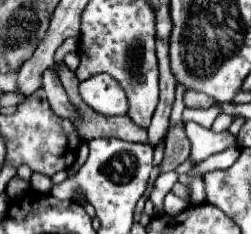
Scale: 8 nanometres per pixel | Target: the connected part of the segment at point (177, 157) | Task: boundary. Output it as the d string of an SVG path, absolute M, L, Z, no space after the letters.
M178 84L175 90L175 101L172 106L170 115L170 126L167 134L167 142L165 142L165 156L163 162L159 164L159 172L169 172L175 170L179 164L183 164L189 158L189 138L185 136L184 123L182 121L182 113L185 109L183 95L185 88Z

